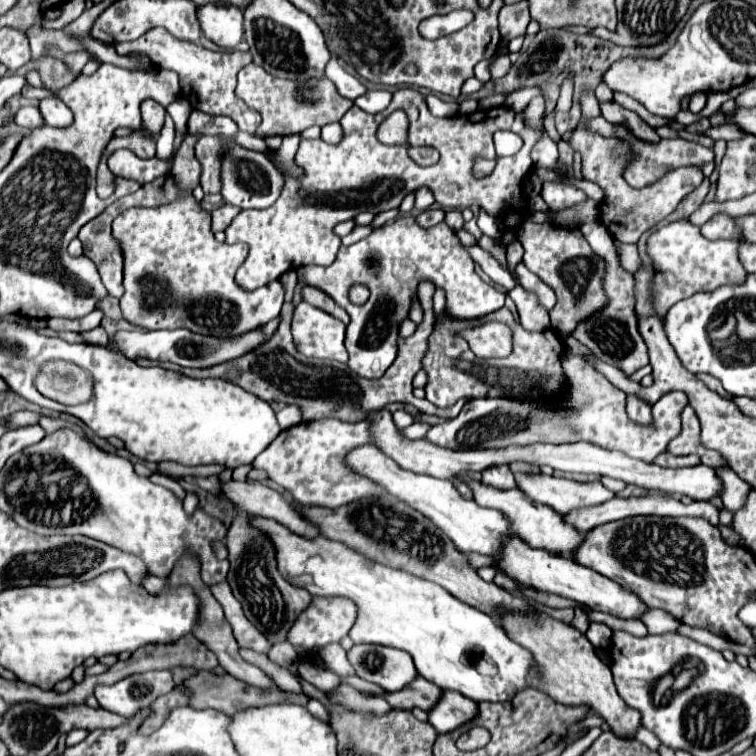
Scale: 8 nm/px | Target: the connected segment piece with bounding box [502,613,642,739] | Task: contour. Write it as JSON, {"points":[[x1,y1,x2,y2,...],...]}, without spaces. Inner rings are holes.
{"points":[[542,613,544,619,540,623,532,623,530,619,504,619,502,625,512,635,512,641,520,643,528,651,532,651,540,671,542,681,536,681,532,675,532,687,542,689,552,699,556,699,562,705,586,705,592,713,600,715,612,729,616,737,632,739,636,731,642,727,642,715,640,711,628,707,624,699,620,699,614,683,610,667,604,665,592,647,592,643,572,625,566,625,558,619,552,619,550,615]]}

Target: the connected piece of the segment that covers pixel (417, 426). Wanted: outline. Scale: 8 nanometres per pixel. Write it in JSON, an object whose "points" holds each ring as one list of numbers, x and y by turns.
{"points":[[416,421,416,423,412,423,410,427,406,427,406,429,400,429,400,435,408,437,410,441,416,441,416,439,422,439,422,437,426,435,428,427,430,427,428,423,420,423,420,421]]}

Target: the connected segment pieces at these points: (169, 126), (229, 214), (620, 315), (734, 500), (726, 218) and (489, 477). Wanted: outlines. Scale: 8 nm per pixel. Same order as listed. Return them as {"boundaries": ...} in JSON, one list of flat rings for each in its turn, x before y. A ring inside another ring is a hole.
{"boundaries":[[[168,113,165,115,165,122,156,149,158,149,156,155,160,157,170,157,174,153,174,122]],[[222,205,218,209,214,209,210,215,212,215,212,233,218,233,218,231,224,231,228,227,228,223,232,221,232,217,238,213,240,209,238,207,232,207,232,205]],[[606,251,604,261,608,263,608,275,604,279,604,291,608,291,608,297,612,303,604,309,604,313,596,315,596,319,588,319,588,323,582,323,576,331,574,337,584,343,590,351,596,353,598,359,604,363,616,365,622,369,626,375,632,375,636,369,648,365,648,347,638,331,638,317,636,317,636,295,634,295,634,275,628,273,618,257,616,251]],[[732,469,720,471,720,479,724,479,724,485,728,487,728,491,724,493,724,499,722,499,724,505,726,505,732,513,740,511,740,507,746,505,748,493,752,491,752,487,746,485,746,481,740,479]],[[716,213,716,215,712,215,702,227,700,227,700,231,702,231,702,235,706,237,706,239,736,239,738,241,738,237,742,237,740,235,740,229,736,227,736,221,734,221,734,217,730,217,728,213]],[[508,465,490,467,488,471,482,471,482,483,496,487,496,489,514,489,516,487,516,479,514,479,512,471,508,469]]]}

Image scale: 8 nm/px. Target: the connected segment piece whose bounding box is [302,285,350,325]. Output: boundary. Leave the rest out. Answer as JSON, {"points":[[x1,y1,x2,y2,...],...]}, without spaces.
{"points":[[306,285,306,289,302,291,302,299,304,299,306,303,310,303,310,305,314,305,314,307,318,307,318,309,322,309,322,311,330,313,330,315,334,315,334,317,336,317,336,319,340,319,342,323,346,323,346,325,350,323,348,313,346,313,340,305,336,305,336,303,334,303,334,299,330,299,330,295,326,295,322,289]]}

